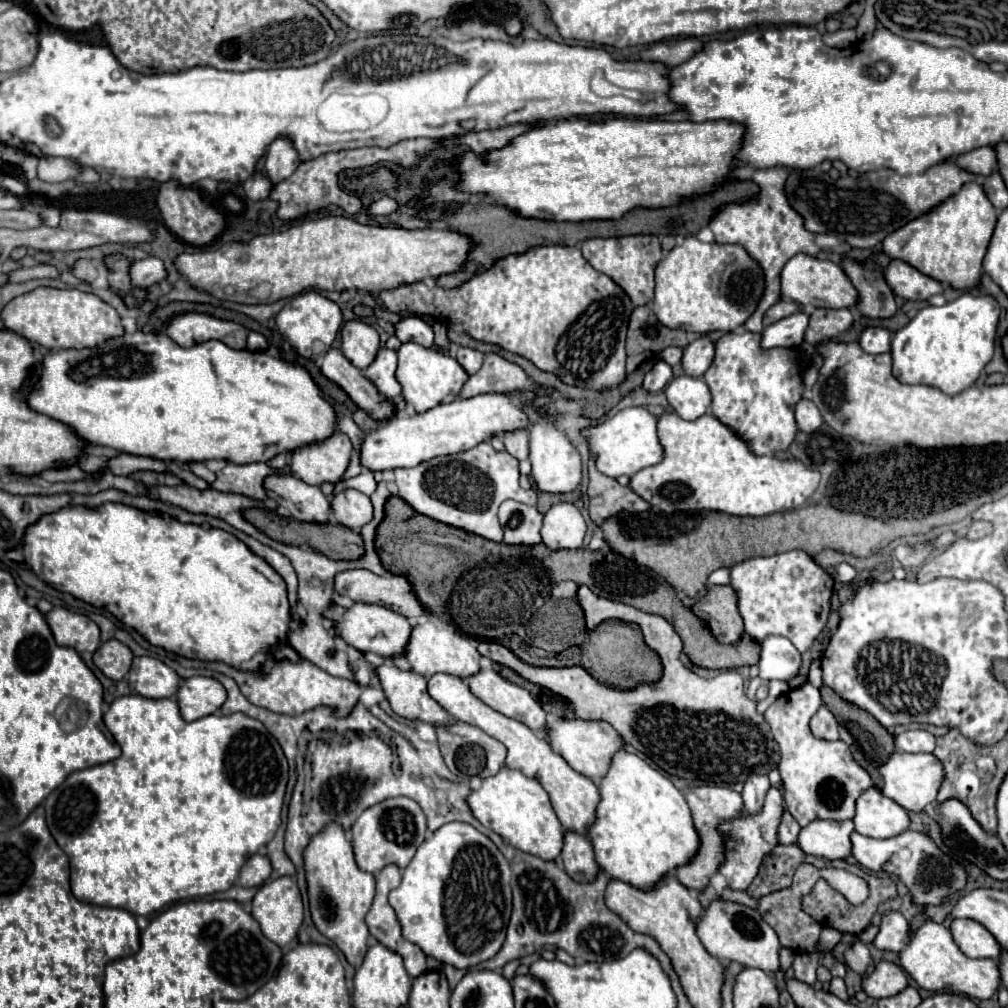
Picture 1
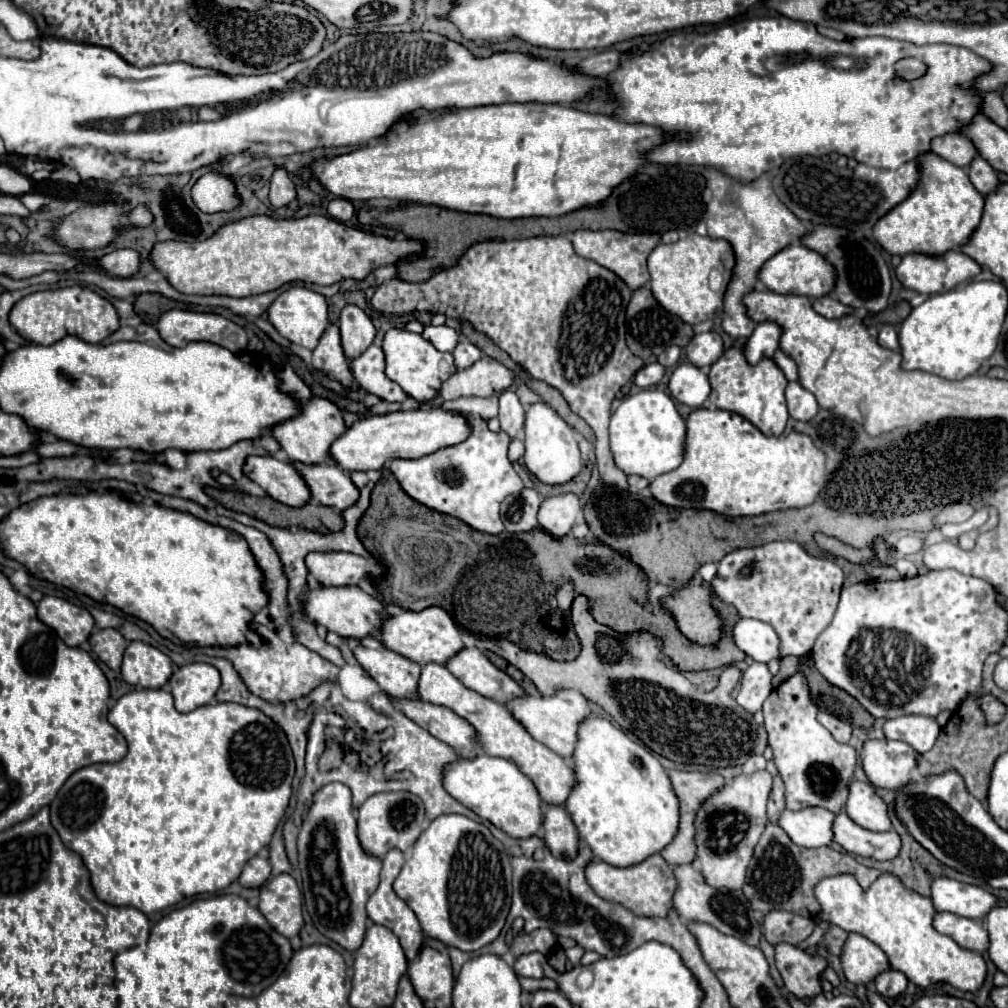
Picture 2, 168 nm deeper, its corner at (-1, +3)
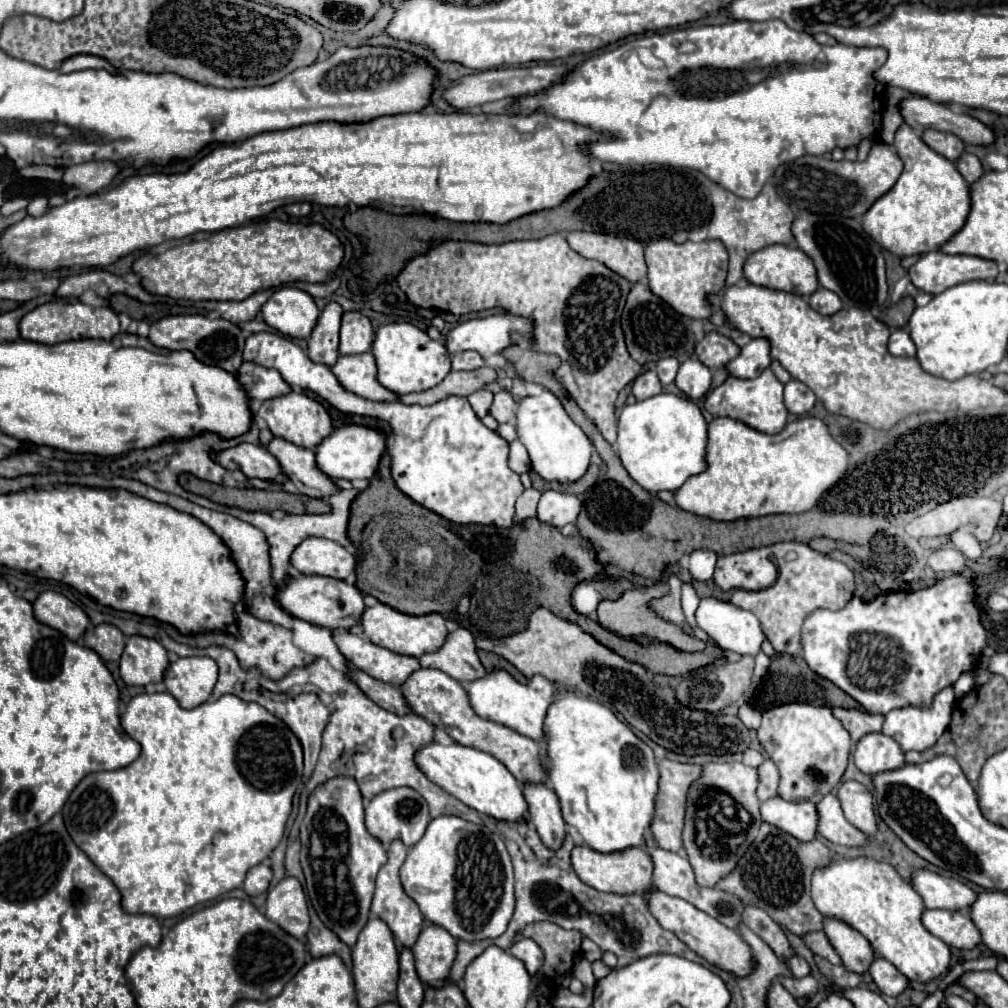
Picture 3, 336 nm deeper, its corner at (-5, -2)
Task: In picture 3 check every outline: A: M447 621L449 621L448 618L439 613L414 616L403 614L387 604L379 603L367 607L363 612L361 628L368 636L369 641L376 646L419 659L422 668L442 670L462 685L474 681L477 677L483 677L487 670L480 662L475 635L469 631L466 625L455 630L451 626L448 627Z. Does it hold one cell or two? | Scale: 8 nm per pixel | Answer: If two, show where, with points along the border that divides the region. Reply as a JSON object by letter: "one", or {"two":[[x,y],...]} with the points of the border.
{"A":{"two":[[452,629],[440,648],[433,652],[424,653],[418,658]]}}

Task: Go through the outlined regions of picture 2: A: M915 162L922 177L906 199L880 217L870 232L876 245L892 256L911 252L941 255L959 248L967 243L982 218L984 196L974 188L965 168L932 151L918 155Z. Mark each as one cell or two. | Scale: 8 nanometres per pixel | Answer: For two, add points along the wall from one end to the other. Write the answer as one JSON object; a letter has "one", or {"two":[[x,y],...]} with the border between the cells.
{"A":"one"}

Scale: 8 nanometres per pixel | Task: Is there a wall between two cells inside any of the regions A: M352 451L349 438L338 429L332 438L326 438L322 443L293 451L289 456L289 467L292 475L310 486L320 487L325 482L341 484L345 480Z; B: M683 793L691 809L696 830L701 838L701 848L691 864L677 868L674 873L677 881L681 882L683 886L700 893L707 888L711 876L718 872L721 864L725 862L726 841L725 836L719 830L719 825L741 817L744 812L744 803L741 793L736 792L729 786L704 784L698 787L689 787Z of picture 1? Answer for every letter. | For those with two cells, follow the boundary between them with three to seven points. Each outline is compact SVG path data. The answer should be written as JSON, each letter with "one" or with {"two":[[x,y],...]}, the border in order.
{"A":"one","B":"one"}

